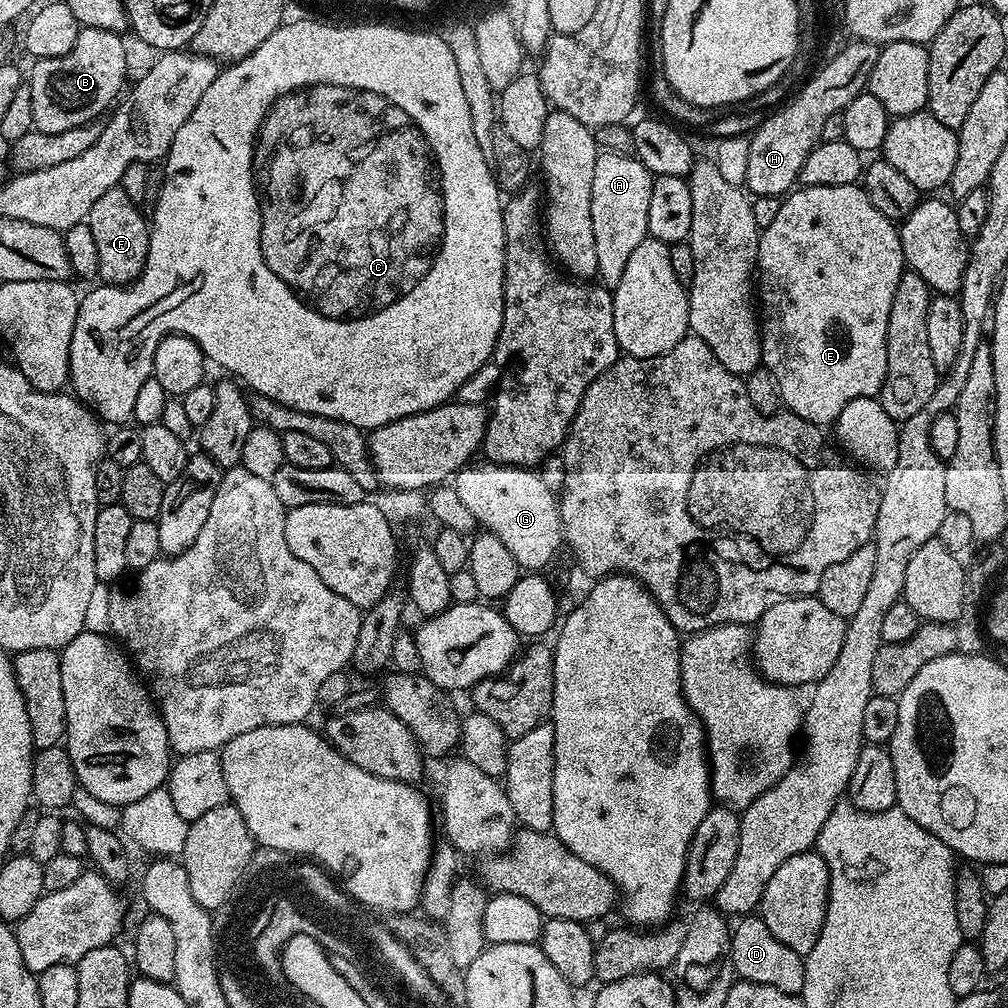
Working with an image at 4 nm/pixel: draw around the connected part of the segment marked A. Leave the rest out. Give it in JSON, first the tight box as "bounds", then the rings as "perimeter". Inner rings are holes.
{"bounds":[590,151,653,290],"perimeter":[[[601,151],[594,162],[594,186],[590,190],[590,218],[594,222],[594,242],[598,249],[599,283],[615,290],[622,282],[622,270],[638,242],[648,236],[648,211],[653,174],[635,155]]]}

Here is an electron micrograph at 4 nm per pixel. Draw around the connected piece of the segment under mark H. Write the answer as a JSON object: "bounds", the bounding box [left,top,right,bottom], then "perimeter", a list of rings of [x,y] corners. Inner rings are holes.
{"bounds":[743,40,880,197],"perimeter":[[[870,40],[850,42],[836,58],[823,65],[825,68],[817,76],[812,76],[805,82],[800,93],[797,91],[791,99],[763,117],[748,141],[750,162],[743,187],[753,197],[783,197],[793,191],[806,158],[821,143],[820,135],[826,118],[843,113],[849,102],[859,92],[867,89],[868,79],[874,70],[874,62],[878,62],[879,53],[880,48]]]}

